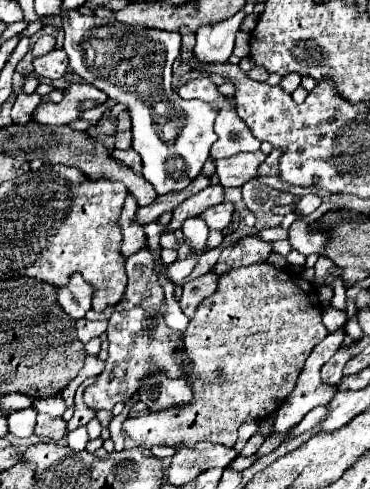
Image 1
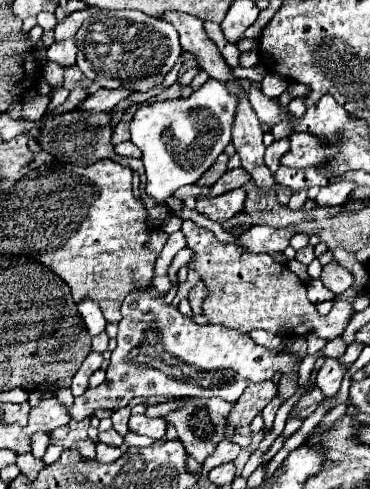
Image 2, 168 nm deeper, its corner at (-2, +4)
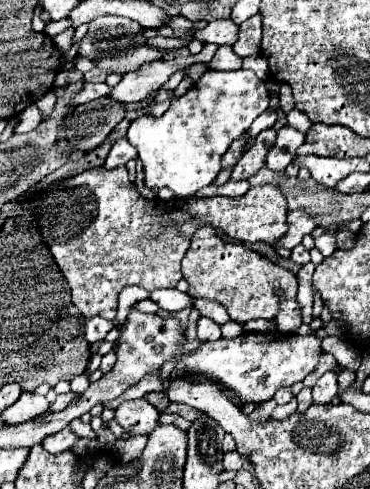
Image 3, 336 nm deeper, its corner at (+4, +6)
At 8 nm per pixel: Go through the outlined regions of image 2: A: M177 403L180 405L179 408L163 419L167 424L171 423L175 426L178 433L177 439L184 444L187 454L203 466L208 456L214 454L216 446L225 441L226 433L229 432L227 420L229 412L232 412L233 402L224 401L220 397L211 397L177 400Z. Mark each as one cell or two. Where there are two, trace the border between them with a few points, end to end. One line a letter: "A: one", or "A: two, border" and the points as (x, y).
A: one

